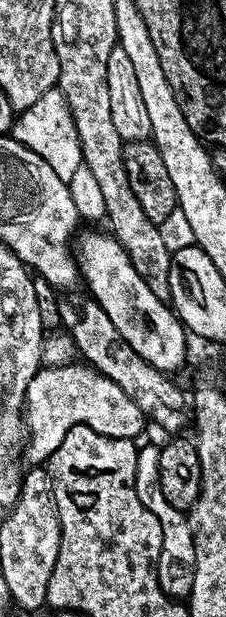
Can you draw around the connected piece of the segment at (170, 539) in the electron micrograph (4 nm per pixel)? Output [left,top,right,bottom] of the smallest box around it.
[135,446,197,600]

